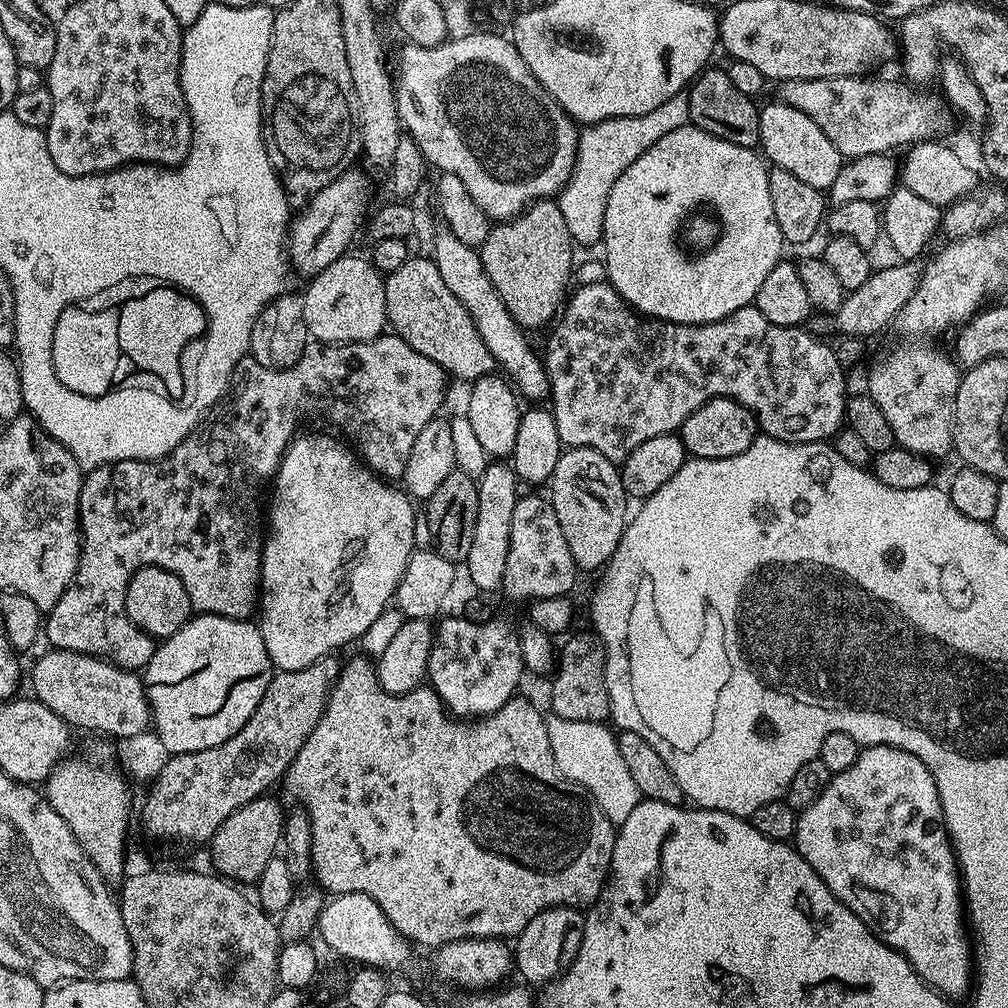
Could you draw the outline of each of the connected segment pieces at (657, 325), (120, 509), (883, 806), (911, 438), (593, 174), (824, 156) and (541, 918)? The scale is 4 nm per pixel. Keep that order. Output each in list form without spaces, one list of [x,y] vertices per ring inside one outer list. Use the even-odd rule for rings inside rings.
[[[607,282],[581,284],[576,290],[576,293],[573,291],[567,297],[562,308],[562,315],[554,324],[556,333],[549,338],[548,349],[543,349],[542,352],[544,366],[548,369],[550,411],[554,422],[558,426],[558,438],[561,445],[568,448],[593,448],[598,450],[598,454],[602,454],[607,458],[611,464],[620,466],[630,452],[642,445],[642,442],[647,442],[650,438],[655,438],[658,435],[675,433],[682,426],[682,422],[686,422],[686,418],[690,418],[690,414],[694,414],[694,410],[698,410],[706,401],[718,396],[726,396],[730,400],[737,400],[742,407],[748,408],[756,417],[759,431],[763,435],[778,438],[782,442],[790,442],[791,444],[828,442],[835,437],[841,428],[845,427],[846,391],[844,392],[844,375],[846,375],[846,369],[839,364],[835,347],[824,341],[827,339],[821,338],[819,335],[813,334],[800,326],[795,328],[778,326],[774,322],[770,322],[770,318],[763,316],[755,306],[734,310],[734,314],[730,314],[725,320],[719,320],[718,322],[675,324],[674,322],[654,320],[640,315]]]
[[[381,334],[374,337],[373,340],[357,344],[312,342],[308,344],[298,362],[288,369],[267,369],[266,366],[259,365],[251,355],[245,355],[232,372],[230,387],[220,403],[207,413],[206,418],[201,419],[189,436],[182,438],[182,442],[178,442],[178,446],[174,446],[172,452],[167,452],[159,460],[120,460],[117,464],[103,464],[97,468],[87,469],[86,475],[80,482],[80,561],[76,567],[74,578],[68,583],[68,588],[62,594],[62,598],[58,598],[58,602],[54,602],[54,606],[46,613],[46,619],[42,624],[43,639],[45,641],[48,639],[52,648],[99,656],[102,660],[109,660],[110,663],[117,664],[119,668],[144,669],[150,662],[158,644],[153,637],[137,628],[131,621],[124,609],[124,603],[126,602],[127,584],[130,582],[131,576],[140,568],[148,565],[165,568],[181,579],[192,603],[193,613],[229,616],[235,620],[249,619],[257,611],[260,598],[260,553],[262,551],[260,491],[264,487],[264,491],[269,487],[270,481],[279,470],[280,459],[284,457],[284,451],[297,435],[298,429],[296,427],[303,420],[316,420],[321,416],[330,427],[337,428],[337,430],[332,430],[339,433],[355,449],[360,459],[377,476],[389,482],[396,482],[403,477],[406,462],[410,462],[410,450],[414,450],[414,442],[417,440],[418,434],[422,434],[422,430],[426,430],[426,426],[431,420],[437,419],[439,412],[436,411],[439,410],[440,403],[444,400],[444,387],[448,383],[450,383],[449,377],[442,370],[442,366],[438,366],[438,362],[426,358],[426,354],[416,352],[402,337],[395,334]]]
[[[869,744],[861,747],[858,754],[858,762],[850,766],[850,770],[842,770],[835,773],[826,790],[806,806],[804,812],[799,813],[796,818],[796,835],[794,847],[810,866],[826,882],[826,886],[841,900],[847,908],[866,925],[874,935],[886,946],[901,952],[914,966],[914,970],[927,982],[931,988],[945,998],[957,998],[956,996],[969,995],[974,984],[974,948],[970,943],[970,932],[966,927],[966,905],[964,893],[960,883],[960,869],[956,866],[956,854],[952,850],[952,841],[948,839],[948,829],[944,827],[944,815],[938,798],[938,786],[930,774],[930,770],[914,754],[910,754],[901,748],[895,748],[889,744]]]
[[[900,344],[897,348],[890,349],[873,366],[872,373],[868,376],[867,395],[872,396],[882,409],[882,414],[886,414],[897,445],[919,456],[937,458],[936,456],[944,456],[953,451],[952,423],[962,372],[957,361],[949,353],[948,356],[936,348],[911,348],[908,344]]]
[[[681,94],[674,98],[666,98],[662,106],[650,110],[650,114],[637,116],[619,116],[606,118],[597,124],[587,125],[579,133],[576,142],[576,169],[568,184],[558,193],[558,203],[562,210],[562,218],[566,218],[566,230],[570,230],[573,241],[580,244],[599,245],[604,239],[604,215],[606,202],[610,198],[610,190],[614,190],[614,182],[622,178],[622,170],[630,166],[658,138],[670,134],[670,130],[685,127],[689,123],[688,97]]]
[[[778,98],[773,99],[773,104],[760,108],[758,148],[769,165],[790,170],[790,174],[794,174],[802,182],[821,190],[831,189],[834,178],[838,178],[838,170],[846,163],[845,157],[840,155],[834,142],[830,142],[830,138],[822,134],[814,118],[806,118],[802,110],[794,110],[794,106],[784,104]]]
[[[547,908],[526,922],[512,948],[515,971],[520,971],[525,985],[543,986],[568,970],[582,946],[584,917],[585,913],[579,908]]]

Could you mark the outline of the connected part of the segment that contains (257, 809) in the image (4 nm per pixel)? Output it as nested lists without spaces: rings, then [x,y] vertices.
[[[271,795],[259,796],[257,800],[251,800],[242,805],[218,830],[212,835],[210,849],[212,848],[212,864],[219,875],[233,881],[259,880],[262,870],[266,870],[266,862],[277,855],[279,846],[282,844],[284,834],[285,809],[280,809],[279,804],[271,800]]]

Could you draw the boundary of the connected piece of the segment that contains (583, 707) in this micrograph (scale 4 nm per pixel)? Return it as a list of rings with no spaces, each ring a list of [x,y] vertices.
[[[573,631],[563,641],[565,644],[561,648],[559,645],[558,648],[558,659],[554,675],[551,677],[553,680],[550,712],[553,716],[561,716],[567,720],[581,720],[598,724],[607,721],[610,716],[608,691],[604,688],[604,667],[608,655],[604,649],[604,643],[601,642],[595,631],[575,632]]]

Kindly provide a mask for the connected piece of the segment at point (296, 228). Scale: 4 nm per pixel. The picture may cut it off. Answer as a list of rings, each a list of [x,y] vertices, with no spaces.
[[[345,170],[337,180],[332,180],[330,186],[318,190],[300,212],[291,217],[288,229],[286,251],[291,267],[304,278],[318,275],[330,262],[349,251],[348,243],[356,236],[356,227],[364,216],[368,199],[372,196],[372,184],[364,172]]]

